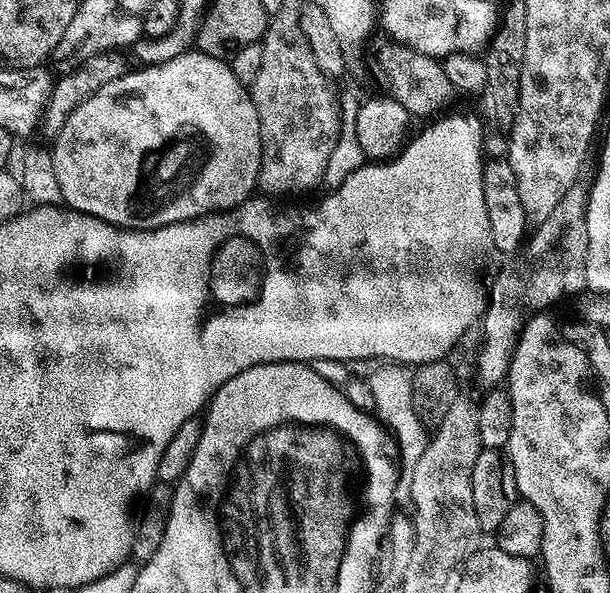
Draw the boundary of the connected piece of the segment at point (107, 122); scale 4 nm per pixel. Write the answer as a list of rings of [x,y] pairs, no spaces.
[[[190,50],[179,54],[179,58],[171,58],[171,62],[141,66],[136,70],[138,72],[126,71],[124,75],[107,82],[98,92],[91,94],[91,98],[75,106],[67,122],[63,122],[63,126],[57,132],[52,141],[54,144],[51,169],[55,182],[62,191],[62,201],[75,212],[94,216],[120,228],[151,230],[187,222],[200,216],[210,216],[213,212],[225,212],[250,199],[259,188],[257,179],[261,169],[261,127],[250,89],[242,84],[239,78],[235,78],[232,67],[220,56],[209,56],[206,52]]]

